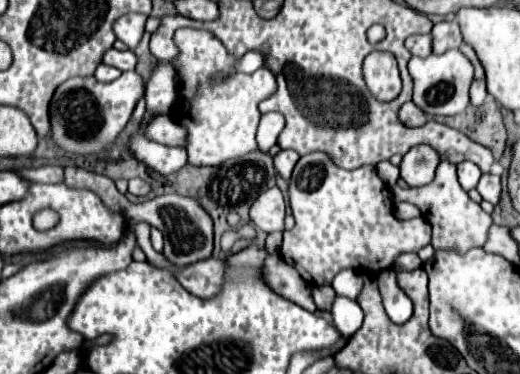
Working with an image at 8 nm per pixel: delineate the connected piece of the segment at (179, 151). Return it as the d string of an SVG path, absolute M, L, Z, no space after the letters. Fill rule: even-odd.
M144 122L138 130L138 136L132 138L130 150L134 152L134 156L140 162L152 166L160 174L172 174L186 164L186 150L184 148L170 148L170 146L162 146L158 142L146 140L144 138Z

